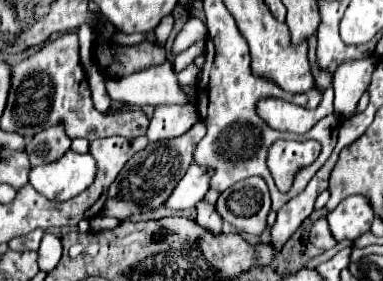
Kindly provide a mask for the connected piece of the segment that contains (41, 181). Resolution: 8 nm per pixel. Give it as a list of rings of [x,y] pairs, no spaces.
[[[67,151],[59,161],[33,167],[29,171],[29,183],[51,201],[69,201],[93,183],[95,173],[97,167],[91,153],[79,155]]]

